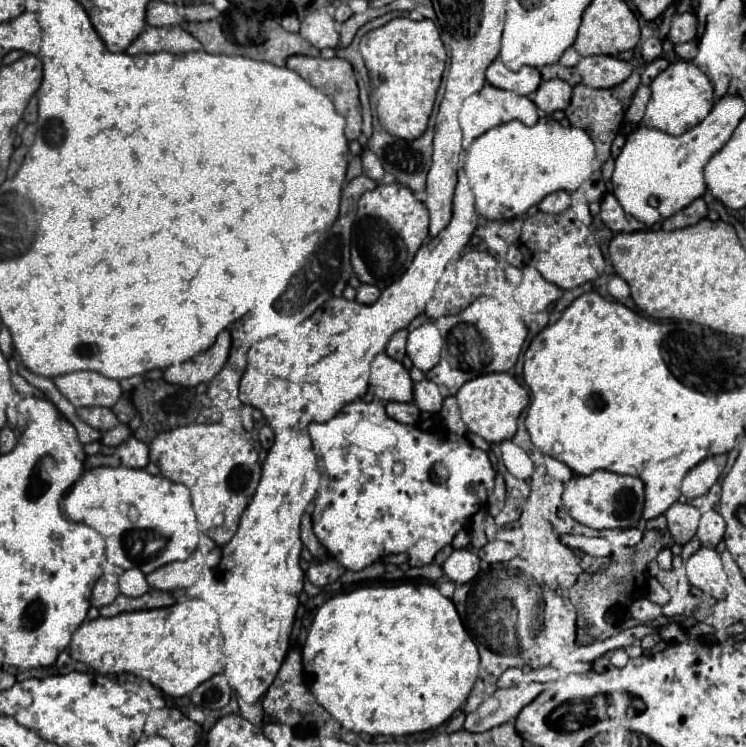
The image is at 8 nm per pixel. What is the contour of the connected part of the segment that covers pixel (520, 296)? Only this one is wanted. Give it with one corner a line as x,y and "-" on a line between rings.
526,265
522,269
522,273
524,273
524,279
514,289
514,299
522,305
522,309
544,311
550,303
554,303
562,297
564,291
558,285
544,281
544,277
540,277
540,273
534,265

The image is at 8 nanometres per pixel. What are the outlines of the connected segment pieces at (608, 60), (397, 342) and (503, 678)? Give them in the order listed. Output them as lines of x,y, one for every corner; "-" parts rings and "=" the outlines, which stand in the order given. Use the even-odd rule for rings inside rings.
604,55
582,57
576,67
586,85
604,87
604,89
620,85
632,73
632,65
628,61
620,61
610,55
608,57
604,57
=
400,329
396,331
386,347
386,355
390,355
396,361
402,361
402,357
406,355
406,339
408,339
408,329
=
510,667
510,669
506,669
506,671
500,675
500,679
496,681
496,685
498,685
498,687
512,687
512,685
518,685
522,675
524,675
524,673
522,673
520,667

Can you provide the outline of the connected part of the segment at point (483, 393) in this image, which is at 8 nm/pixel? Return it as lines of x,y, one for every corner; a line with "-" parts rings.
486,373
466,381
456,393
456,399
462,411
462,421
472,433
484,437
488,443
502,443
514,437
518,417
530,403
530,391
508,373

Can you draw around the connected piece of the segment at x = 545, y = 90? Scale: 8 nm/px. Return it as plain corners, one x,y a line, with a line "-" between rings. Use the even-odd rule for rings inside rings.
560,79
542,81
540,87
530,97
538,105
538,109
542,109
546,113
554,113
558,109
564,111
572,97
572,85
568,85
568,81
560,81

